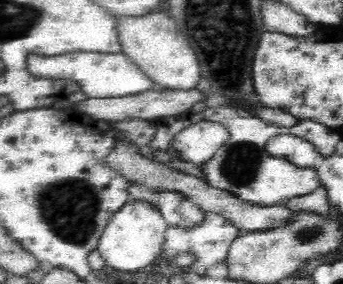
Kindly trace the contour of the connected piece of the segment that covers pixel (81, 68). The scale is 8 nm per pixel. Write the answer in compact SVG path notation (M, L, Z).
M72 52L59 56L27 57L27 72L34 79L74 81L89 98L126 97L152 89L153 81L124 53L102 54L96 52Z

